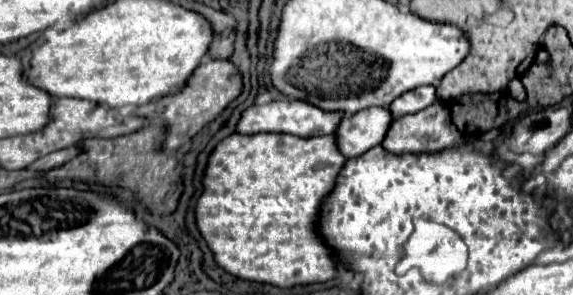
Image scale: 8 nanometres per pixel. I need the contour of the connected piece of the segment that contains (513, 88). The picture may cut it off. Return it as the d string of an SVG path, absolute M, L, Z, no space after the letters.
M519 78L511 80L511 83L508 85L508 92L517 101L524 101L526 99L526 91Z

